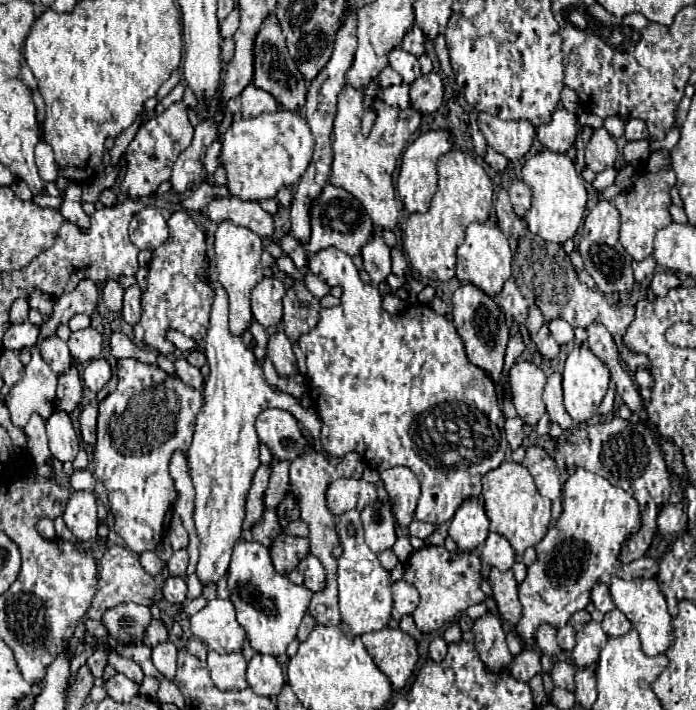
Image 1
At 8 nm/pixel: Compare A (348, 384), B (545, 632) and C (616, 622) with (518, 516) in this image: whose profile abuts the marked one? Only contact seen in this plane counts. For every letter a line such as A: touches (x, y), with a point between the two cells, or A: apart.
A: touches (486, 473)
B: apart
C: apart

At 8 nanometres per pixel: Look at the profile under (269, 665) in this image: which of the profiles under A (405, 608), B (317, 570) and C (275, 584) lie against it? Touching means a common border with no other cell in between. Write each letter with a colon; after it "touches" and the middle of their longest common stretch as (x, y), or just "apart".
A: apart
B: apart
C: touches (266, 654)

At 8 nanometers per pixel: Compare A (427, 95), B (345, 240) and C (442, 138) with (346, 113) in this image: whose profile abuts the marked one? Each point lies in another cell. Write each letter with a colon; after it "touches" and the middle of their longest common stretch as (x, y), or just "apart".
A: touches (415, 109)
B: touches (356, 199)
C: touches (403, 151)

